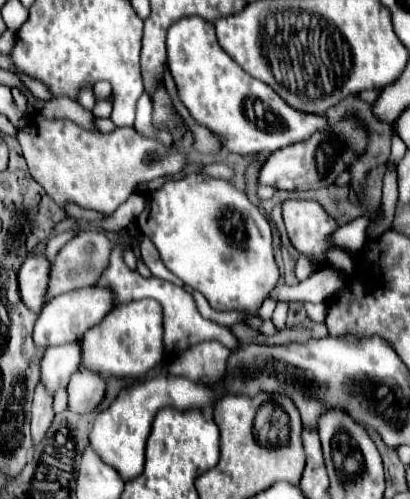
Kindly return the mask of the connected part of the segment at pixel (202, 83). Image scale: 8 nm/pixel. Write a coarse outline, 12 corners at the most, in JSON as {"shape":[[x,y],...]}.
{"shape":[[215,25],[167,35],[183,105],[239,155],[329,127],[223,53]]}

